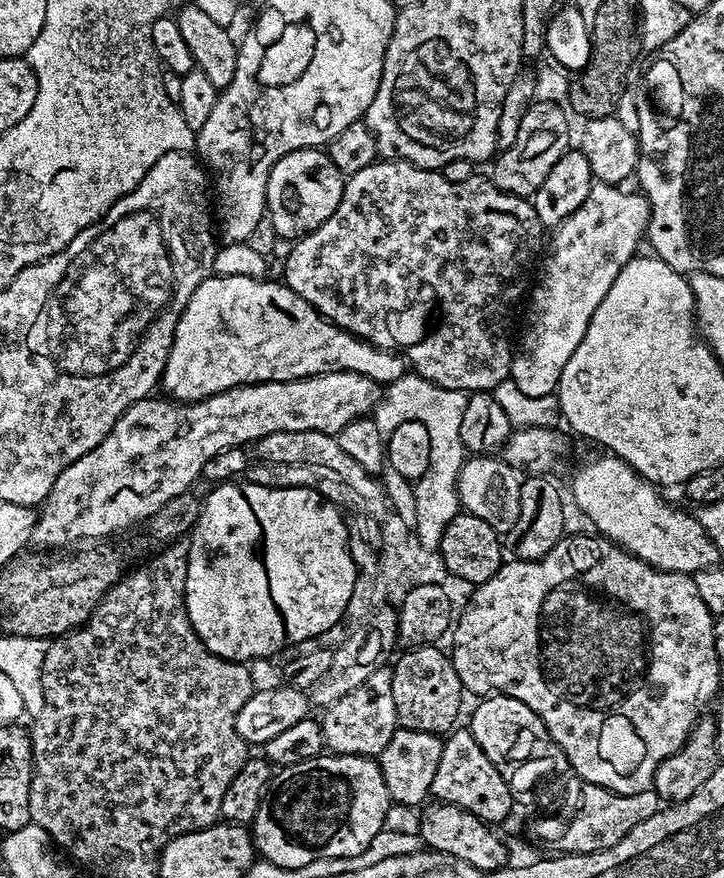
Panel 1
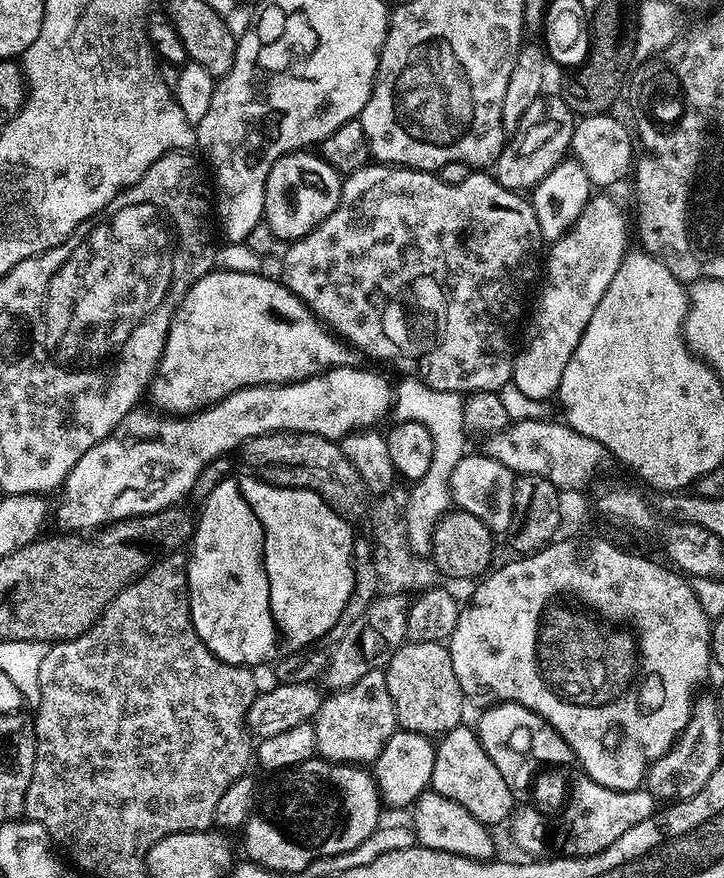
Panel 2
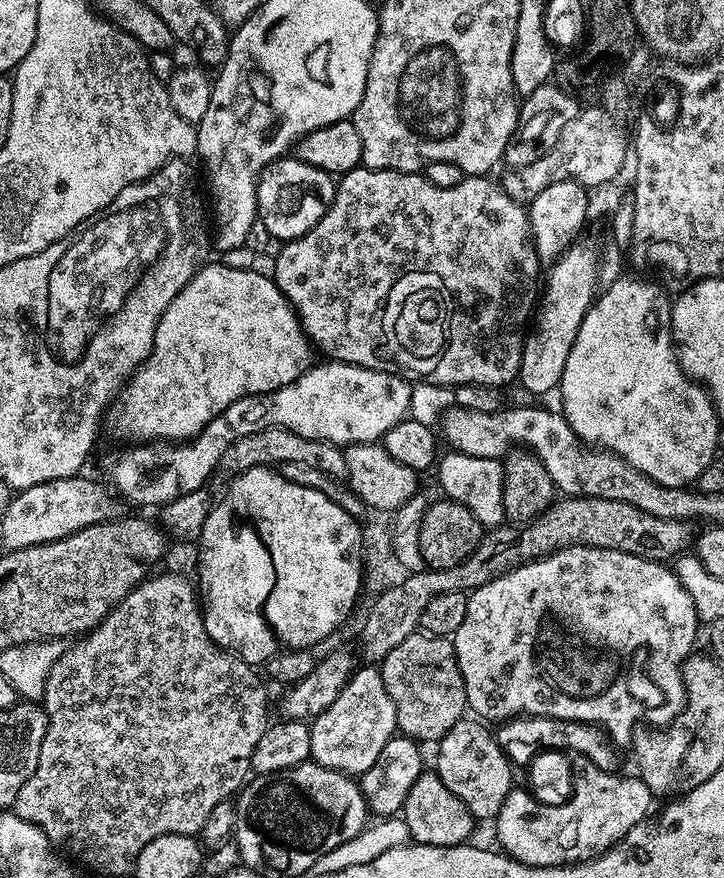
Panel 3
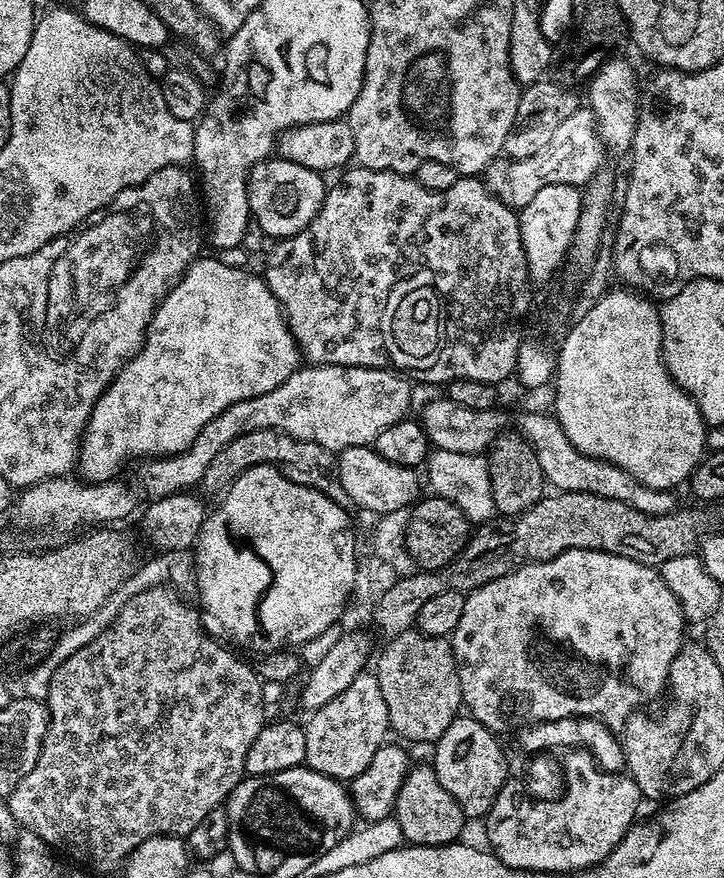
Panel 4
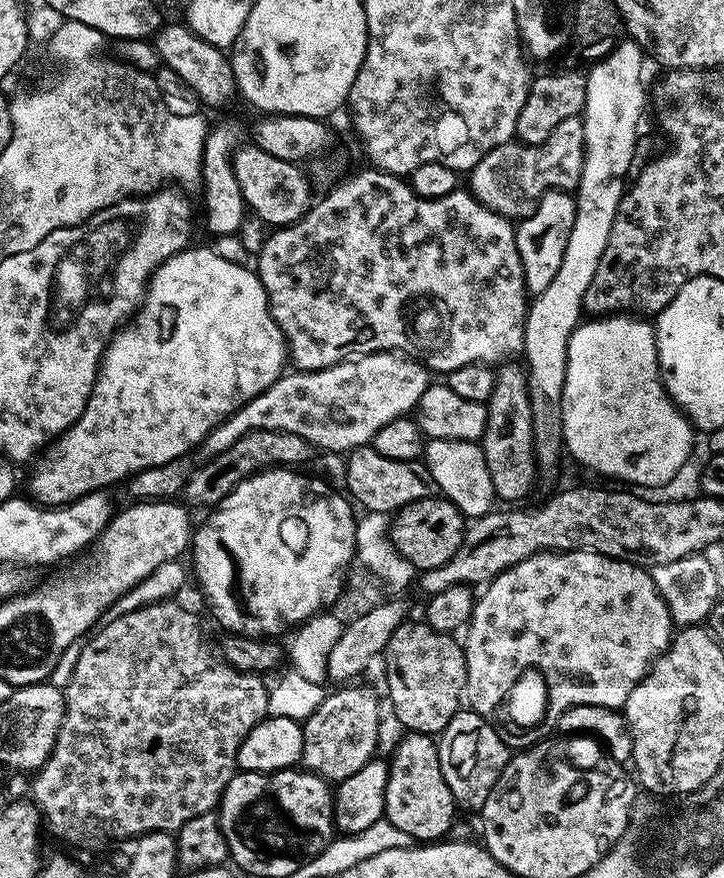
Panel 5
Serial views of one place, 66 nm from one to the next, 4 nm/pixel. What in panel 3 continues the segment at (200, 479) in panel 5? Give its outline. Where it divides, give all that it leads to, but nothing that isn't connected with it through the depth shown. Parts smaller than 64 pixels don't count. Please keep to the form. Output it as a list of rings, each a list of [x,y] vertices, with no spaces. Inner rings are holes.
[[[276,427],[258,430],[256,434],[248,434],[246,437],[238,438],[226,450],[219,462],[219,467],[225,468],[228,474],[239,474],[251,468],[266,468],[286,462],[309,465],[311,469],[320,470],[322,474],[332,480],[344,482],[348,479],[343,447],[329,444],[326,441],[316,441],[314,438],[304,438],[301,434]]]

